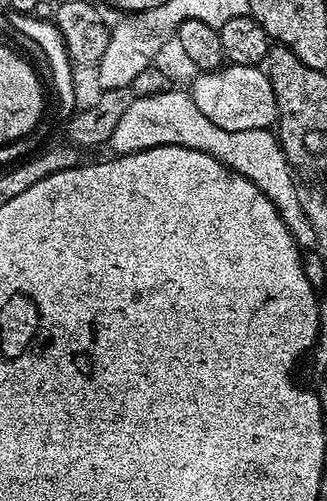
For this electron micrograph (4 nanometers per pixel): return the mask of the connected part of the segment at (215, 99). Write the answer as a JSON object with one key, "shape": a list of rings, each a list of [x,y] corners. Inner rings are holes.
{"shape":[[[232,63],[220,67],[218,71],[204,71],[196,76],[189,86],[189,93],[197,109],[201,109],[213,125],[230,131],[271,129],[276,126],[279,118],[277,97],[273,93],[271,76],[262,66]]]}

